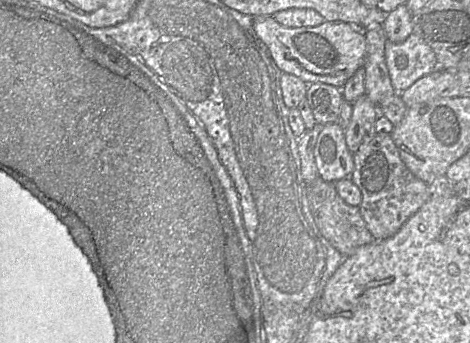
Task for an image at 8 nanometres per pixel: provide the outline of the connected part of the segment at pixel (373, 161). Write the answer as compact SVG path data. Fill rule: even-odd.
M376 134L353 153L351 181L359 188L362 198L359 210L375 241L387 239L429 200L427 184L415 177L400 158L391 134Z

